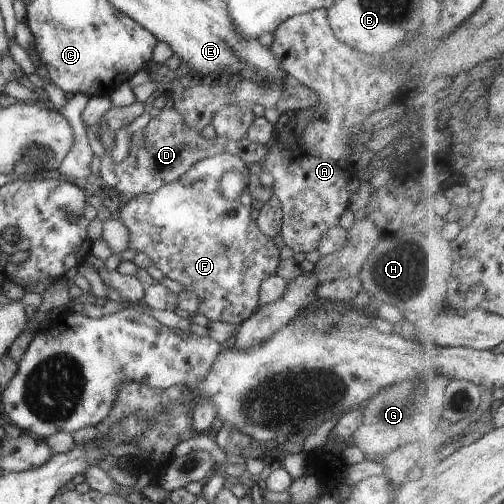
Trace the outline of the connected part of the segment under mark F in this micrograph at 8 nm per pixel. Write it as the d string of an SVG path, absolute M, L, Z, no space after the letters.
M219 153L192 164L181 176L161 185L152 193L132 195L121 210L115 212L117 220L128 230L128 248L146 254L167 278L177 280L184 290L198 296L196 313L229 324L243 322L251 316L259 302L258 290L268 276L277 274L279 249L272 238L265 236L251 220L251 199L247 190L247 164L238 156Z

